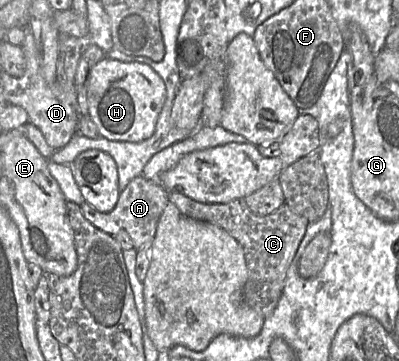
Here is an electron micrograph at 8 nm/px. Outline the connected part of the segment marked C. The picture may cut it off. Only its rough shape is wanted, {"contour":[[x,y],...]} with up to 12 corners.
{"contour":[[169,198],[243,248],[243,300],[275,310],[309,221],[287,204],[265,216],[244,198]]}

